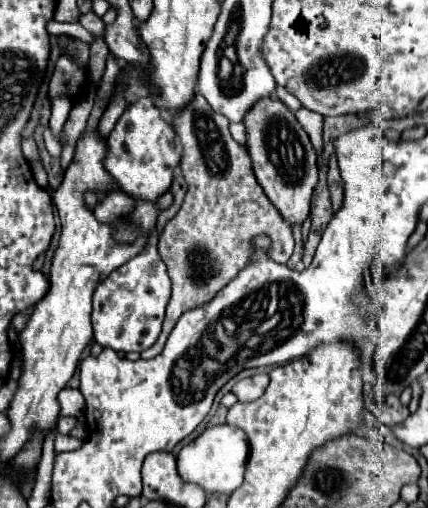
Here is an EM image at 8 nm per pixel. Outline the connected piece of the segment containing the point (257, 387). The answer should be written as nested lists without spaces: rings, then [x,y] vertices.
[[[259,373],[259,375],[237,381],[235,387],[233,387],[233,393],[237,395],[239,401],[255,401],[265,393],[267,385],[269,385],[269,375]]]

